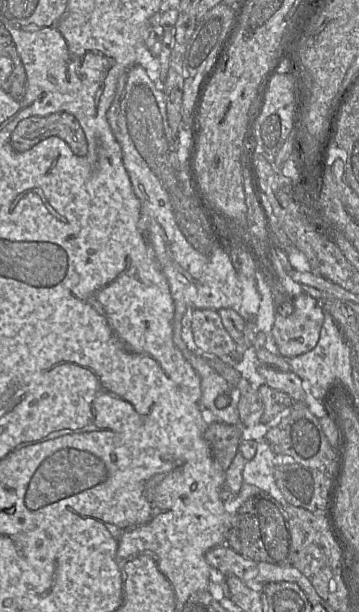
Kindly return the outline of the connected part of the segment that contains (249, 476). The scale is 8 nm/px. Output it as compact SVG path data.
M265 440L258 441L255 456L243 467L243 483L254 485L267 493L270 490L277 490L274 478L274 458L275 454L270 445Z

